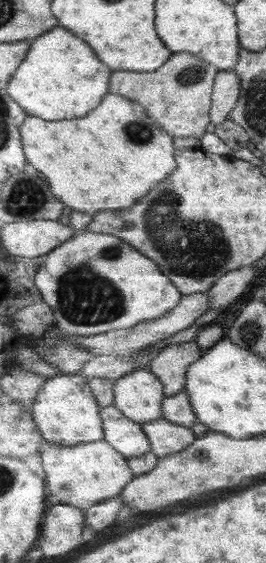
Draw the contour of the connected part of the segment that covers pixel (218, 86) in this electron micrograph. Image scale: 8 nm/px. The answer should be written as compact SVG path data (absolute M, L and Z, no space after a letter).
M219 71L214 83L213 105L210 111L211 123L215 126L230 119L231 112L237 107L241 87L241 77L236 71Z

